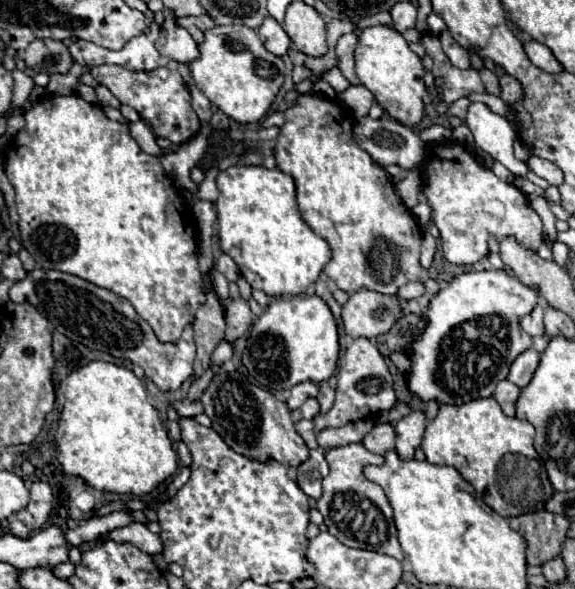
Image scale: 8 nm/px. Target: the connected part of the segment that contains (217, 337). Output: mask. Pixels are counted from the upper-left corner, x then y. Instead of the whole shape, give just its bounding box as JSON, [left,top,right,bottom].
[193,290,225,378]

